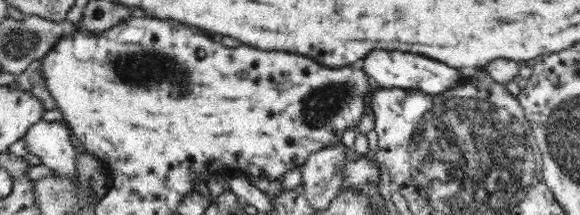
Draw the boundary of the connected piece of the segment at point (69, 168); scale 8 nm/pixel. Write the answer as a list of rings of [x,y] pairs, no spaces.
[[[41,119],[26,130],[20,139],[26,141],[28,154],[41,158],[41,164],[56,170],[62,177],[77,174],[76,156],[78,150],[70,139],[67,122],[46,122]]]

